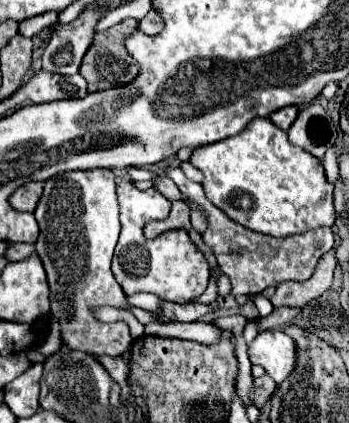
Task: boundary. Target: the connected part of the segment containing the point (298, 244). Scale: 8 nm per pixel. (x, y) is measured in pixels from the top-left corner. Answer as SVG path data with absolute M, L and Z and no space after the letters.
M179 166L167 168L165 176L171 178L177 184L177 188L207 214L209 228L205 230L203 240L207 242L207 246L213 248L213 252L217 256L217 264L221 266L223 274L229 276L229 280L233 284L233 290L231 290L233 296L239 296L239 294L253 296L253 294L263 292L269 286L279 286L281 282L289 282L289 280L305 282L311 278L319 258L327 250L333 248L333 232L327 226L317 228L317 230L309 230L303 234L287 236L287 238L273 238L267 234L251 232L249 228L243 228L237 222L229 222L229 218L207 200L201 184L191 182Z

